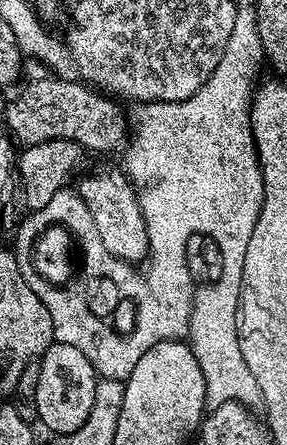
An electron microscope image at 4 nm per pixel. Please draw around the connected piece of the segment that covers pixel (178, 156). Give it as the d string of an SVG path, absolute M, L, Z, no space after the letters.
M234 38L229 41L229 51L223 54L211 78L207 78L207 82L203 82L189 100L138 103L133 116L131 112L131 135L123 148L126 177L133 172L143 172L143 182L151 188L147 194L193 206L197 232L211 237L223 254L223 270L219 279L213 284L200 285L194 291L187 335L195 362L199 362L199 370L203 370L205 402L209 406L228 400L239 400L246 406L253 406L261 400L255 374L251 374L247 362L243 362L239 328L235 323L239 316L235 297L242 286L247 242L251 242L265 197L249 121L249 107L253 105L255 81L258 79L257 60L249 52L240 52L239 40Z

